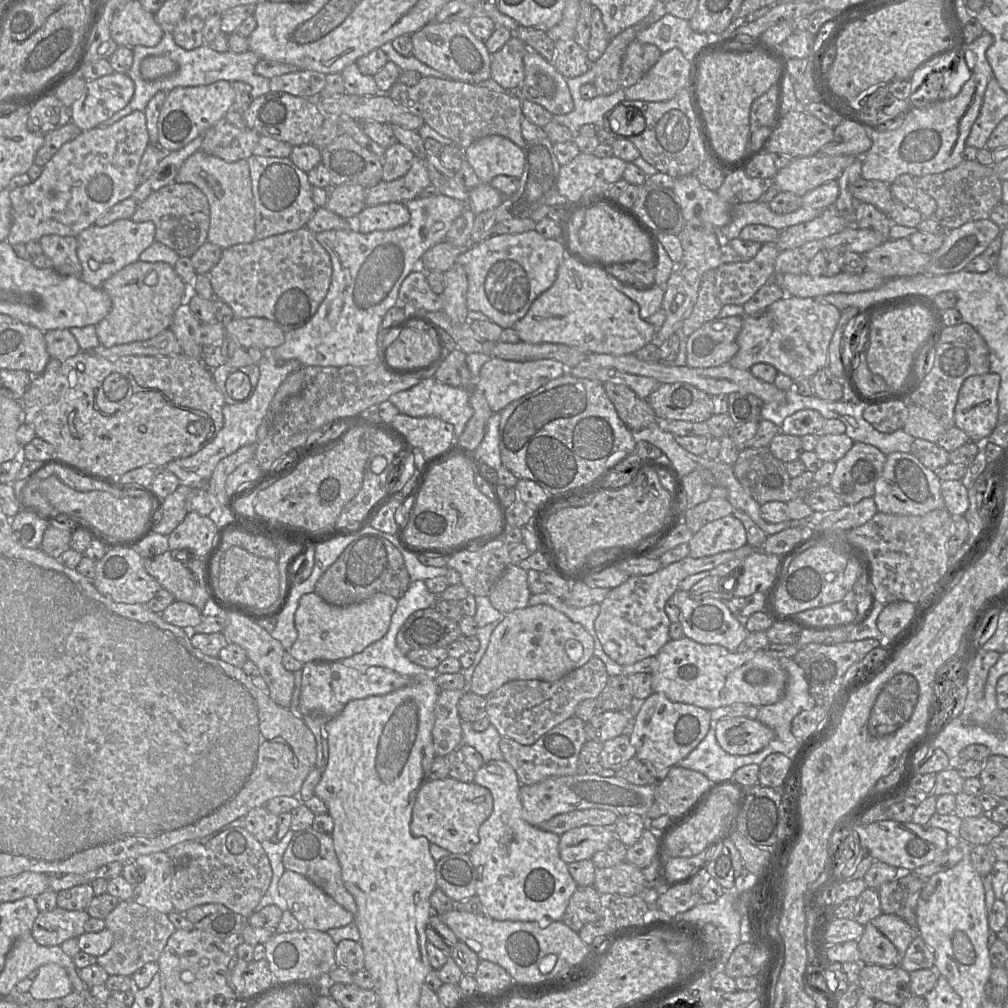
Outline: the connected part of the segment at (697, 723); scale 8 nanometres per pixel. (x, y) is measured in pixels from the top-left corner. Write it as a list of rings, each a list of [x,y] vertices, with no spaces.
[[[653,692],[643,700],[640,710],[634,720],[630,742],[636,749],[636,756],[647,760],[657,768],[676,766],[704,739],[710,729],[710,710],[692,704],[673,702],[662,693]]]

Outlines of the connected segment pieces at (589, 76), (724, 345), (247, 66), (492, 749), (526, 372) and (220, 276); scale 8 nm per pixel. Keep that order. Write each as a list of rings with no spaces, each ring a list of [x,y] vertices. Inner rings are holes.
[[[590,65],[585,74],[567,78],[566,82],[573,99],[574,108],[567,114],[553,115],[554,121],[568,127],[574,135],[577,135],[580,128],[585,124],[594,124],[603,128],[604,114],[626,99],[626,88],[620,88],[610,95],[598,95],[592,99],[582,98],[580,94],[581,86],[586,83],[593,83],[594,77],[592,65]]]
[[[739,316],[717,317],[704,323],[687,337],[686,365],[707,368],[729,363],[738,351],[736,339],[742,325]]]
[[[165,32],[161,41],[155,46],[146,47],[139,45],[133,47],[132,50],[133,63],[126,74],[135,84],[134,94],[130,102],[123,109],[119,110],[98,127],[107,127],[136,110],[145,111],[148,102],[157,92],[169,92],[175,87],[208,85],[220,80],[225,80],[231,83],[234,81],[241,81],[249,84],[252,87],[252,95],[254,99],[270,92],[270,79],[258,75],[255,72],[255,66],[259,62],[260,57],[250,50],[243,53],[234,53],[230,50],[226,52],[217,52],[208,44],[203,44],[193,50],[186,50],[175,42],[171,32]],[[151,55],[169,56],[178,64],[178,70],[170,76],[156,80],[144,79],[140,72],[140,64],[145,57]]]
[[[461,721],[462,743],[473,747],[481,756],[484,763],[495,760],[504,760],[500,749],[501,735],[497,729],[490,724],[482,732],[472,729],[471,723]]]
[[[491,357],[480,369],[477,388],[484,394],[493,413],[501,412],[511,402],[536,391],[566,372],[565,365],[554,359],[518,362]]]
[[[302,227],[298,230],[269,236],[260,240],[254,240],[251,243],[236,244],[223,249],[218,263],[208,272],[207,275],[216,296],[232,308],[236,318],[267,318],[274,322],[284,332],[289,332],[305,325],[316,313],[318,307],[325,298],[331,283],[332,263],[328,252],[316,240],[315,233],[311,232],[306,227]]]

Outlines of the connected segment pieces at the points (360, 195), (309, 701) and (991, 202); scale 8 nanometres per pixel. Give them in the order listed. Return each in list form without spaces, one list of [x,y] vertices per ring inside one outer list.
[[[356,184],[334,186],[325,207],[346,220],[352,219],[366,207],[366,190]]]
[[[307,662],[302,667],[297,713],[302,717],[309,715],[329,721],[337,716],[348,702],[391,693],[408,685],[412,678],[382,667],[369,667],[365,671],[359,671],[340,662]]]
[[[963,160],[945,172],[917,177],[917,187],[936,201],[937,209],[932,217],[947,230],[988,219],[993,208],[1002,202],[1001,181],[992,166],[984,166],[976,160]]]

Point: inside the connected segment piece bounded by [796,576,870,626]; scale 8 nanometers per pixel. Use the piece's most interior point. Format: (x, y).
(857, 600)

